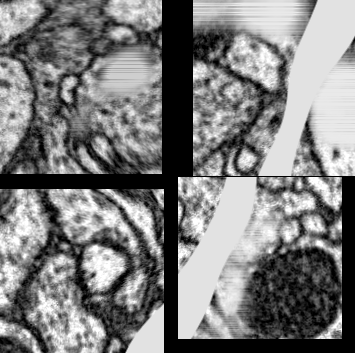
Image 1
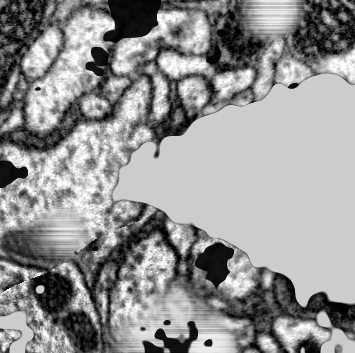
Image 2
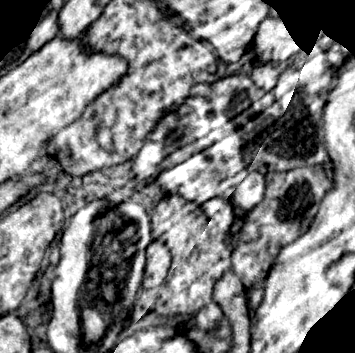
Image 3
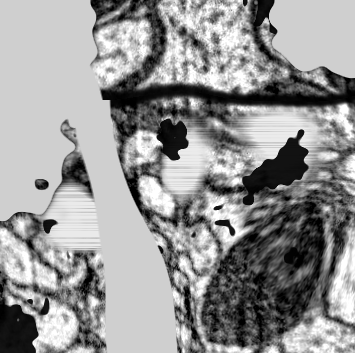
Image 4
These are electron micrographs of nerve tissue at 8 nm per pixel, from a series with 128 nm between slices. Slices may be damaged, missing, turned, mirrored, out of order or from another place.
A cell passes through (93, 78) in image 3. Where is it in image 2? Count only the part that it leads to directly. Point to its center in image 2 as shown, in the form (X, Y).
(90, 34)

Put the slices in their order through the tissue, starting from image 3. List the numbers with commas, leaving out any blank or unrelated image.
3, 1, 4, 2

